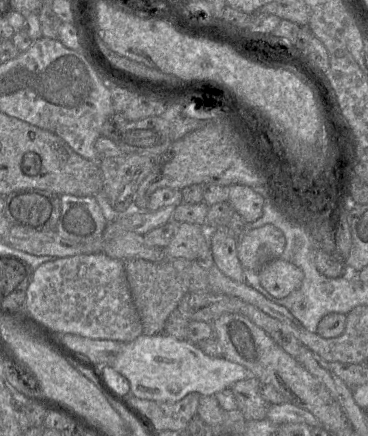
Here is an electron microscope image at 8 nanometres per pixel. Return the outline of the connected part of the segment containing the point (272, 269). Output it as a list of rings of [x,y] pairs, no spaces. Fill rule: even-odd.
[[[279,258],[265,264],[258,277],[268,293],[281,299],[300,288],[304,274],[296,265]]]

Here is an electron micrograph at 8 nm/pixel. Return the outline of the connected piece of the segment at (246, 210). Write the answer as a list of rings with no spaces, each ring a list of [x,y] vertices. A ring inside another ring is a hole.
[[[245,185],[227,187],[229,203],[243,218],[245,224],[252,223],[262,216],[264,197],[259,190]]]

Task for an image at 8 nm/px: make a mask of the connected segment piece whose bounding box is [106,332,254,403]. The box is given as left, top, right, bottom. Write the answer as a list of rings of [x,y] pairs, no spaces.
[[[164,332],[151,336],[141,334],[133,341],[123,343],[114,361],[106,365],[111,366],[128,380],[131,395],[163,403],[175,403],[190,393],[197,393],[200,396],[214,396],[221,390],[230,388],[237,381],[254,377],[245,367],[223,357],[208,356],[196,344],[188,340],[178,340]]]

